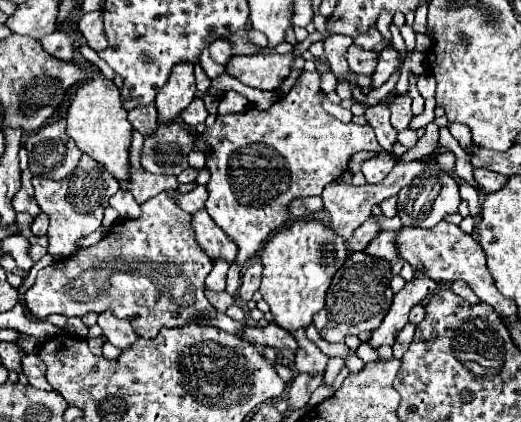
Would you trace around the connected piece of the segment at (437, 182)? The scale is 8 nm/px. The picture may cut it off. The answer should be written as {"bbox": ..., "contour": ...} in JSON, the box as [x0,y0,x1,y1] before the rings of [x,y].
{"bbox":[398,164,462,228],"contour":[[[430,164],[430,168],[426,168],[422,172],[422,176],[418,176],[410,186],[400,190],[400,194],[398,194],[398,216],[404,222],[404,226],[434,228],[448,214],[456,214],[458,212],[460,200],[462,198],[458,194],[456,180],[450,174],[434,168],[434,164]]]}

